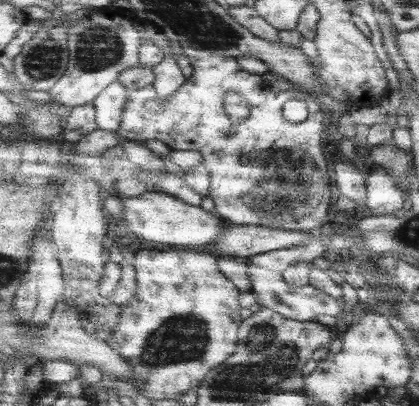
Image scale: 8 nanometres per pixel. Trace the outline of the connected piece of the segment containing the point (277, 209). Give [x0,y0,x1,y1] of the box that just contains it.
[119,48,334,232]

